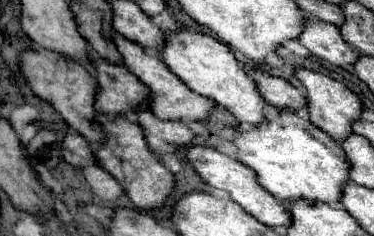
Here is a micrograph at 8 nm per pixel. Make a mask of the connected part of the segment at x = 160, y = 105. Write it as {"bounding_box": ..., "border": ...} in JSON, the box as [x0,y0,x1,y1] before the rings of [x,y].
{"bounding_box":[112,31,214,121],"border":[[[116,31],[112,33],[112,39],[116,39],[116,49],[122,55],[122,63],[126,65],[128,71],[132,71],[142,83],[144,87],[148,87],[148,91],[152,91],[152,107],[150,111],[156,113],[156,117],[160,119],[190,119],[190,121],[202,121],[208,117],[210,109],[214,107],[214,101],[196,95],[194,91],[190,91],[190,87],[178,79],[154,53],[150,55],[148,51],[144,51],[144,47],[138,47],[138,43],[132,43],[130,39],[120,37]]]}

